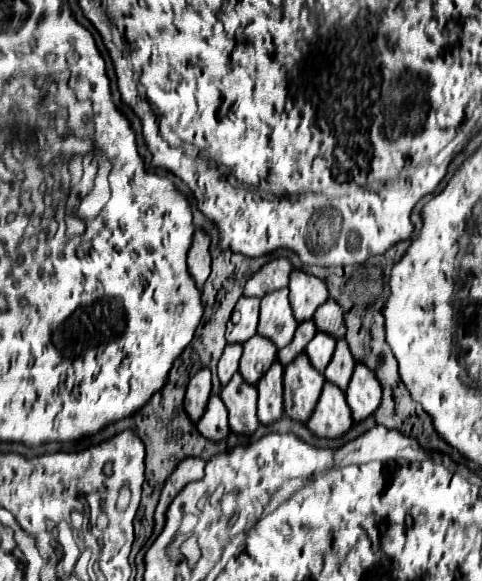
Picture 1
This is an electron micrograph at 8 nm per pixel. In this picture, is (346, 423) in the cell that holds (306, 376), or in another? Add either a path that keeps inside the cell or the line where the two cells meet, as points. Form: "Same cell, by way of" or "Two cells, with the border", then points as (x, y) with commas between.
Two cells, with the border (305, 424), (310, 420), (310, 417), (312, 416), (312, 413), (314, 412), (316, 405), (318, 404), (320, 395), (322, 394), (322, 389), (325, 380)

